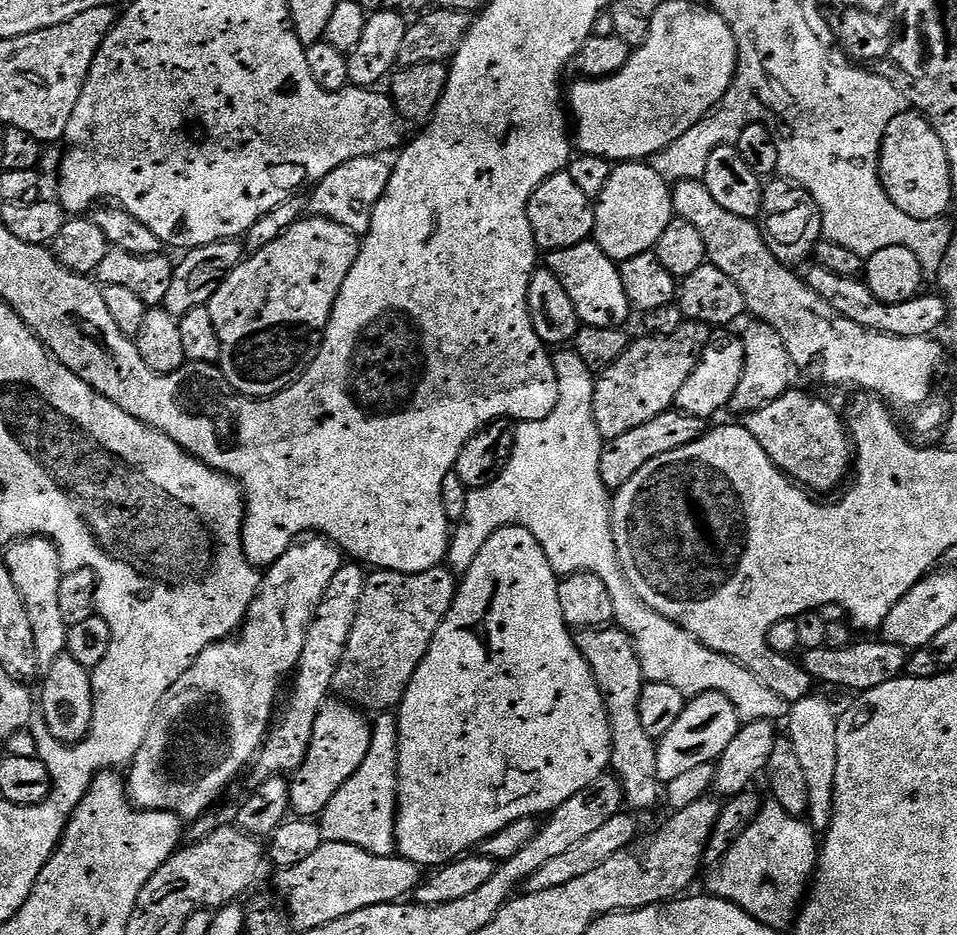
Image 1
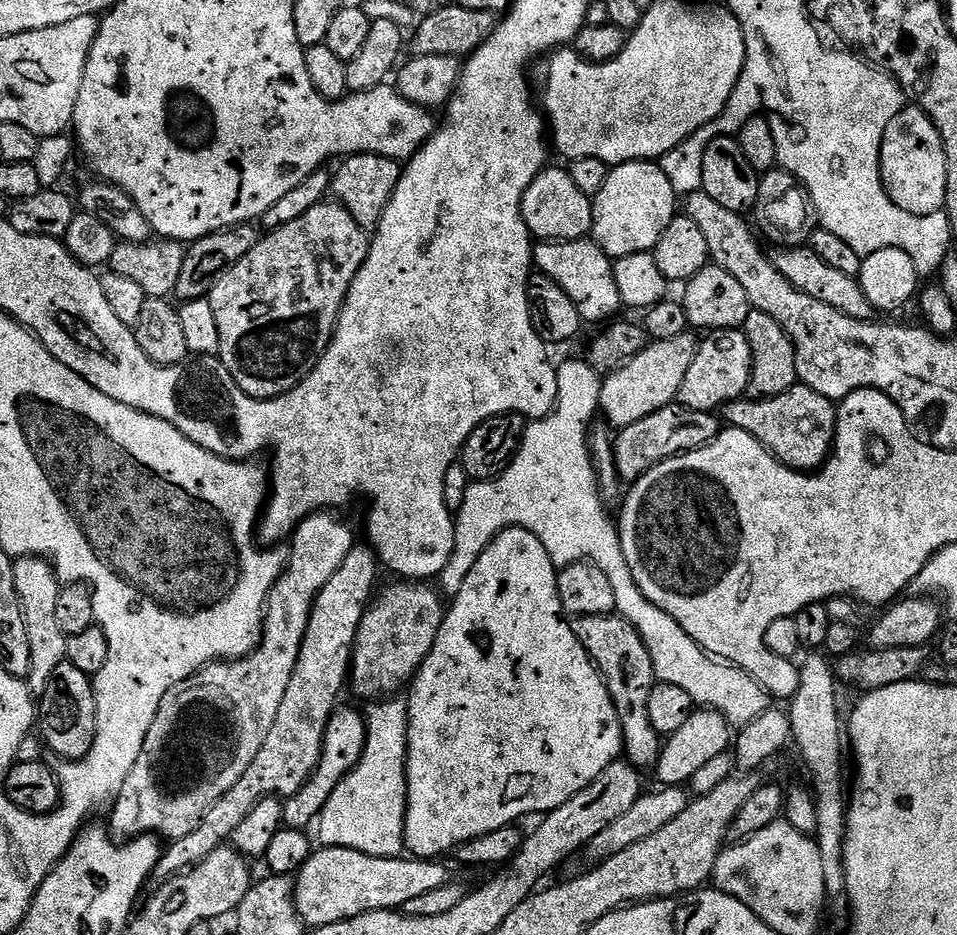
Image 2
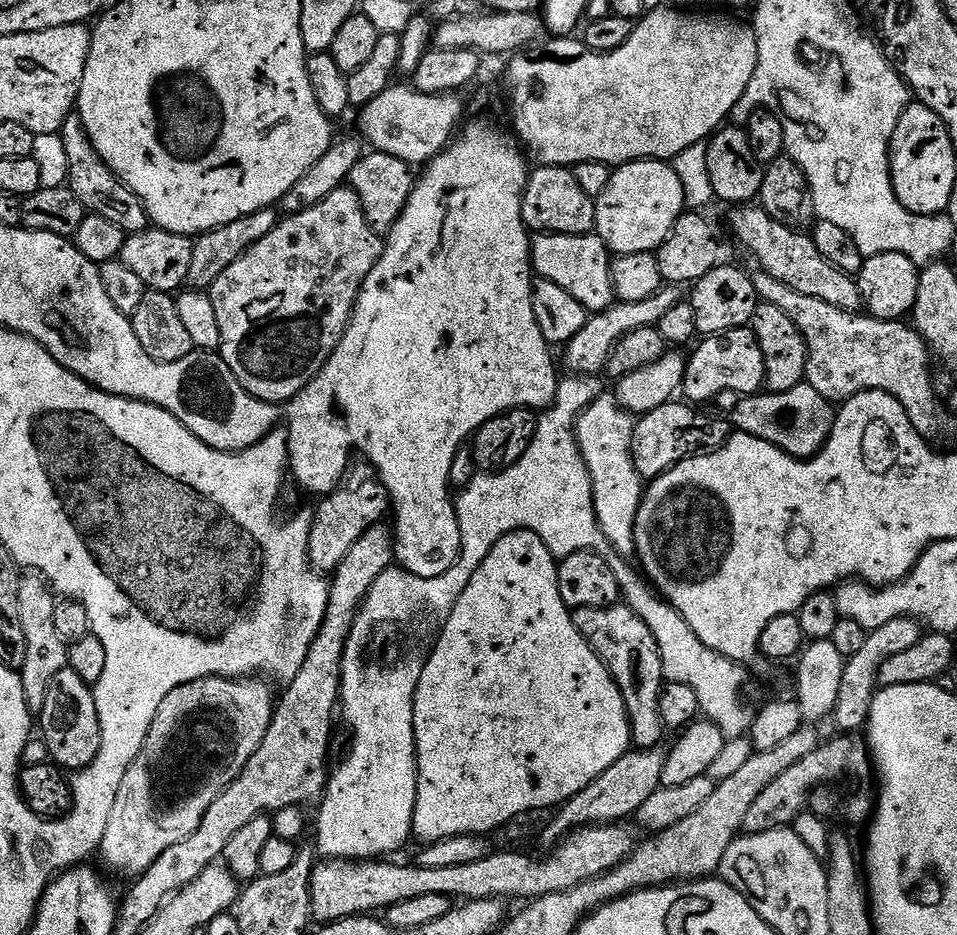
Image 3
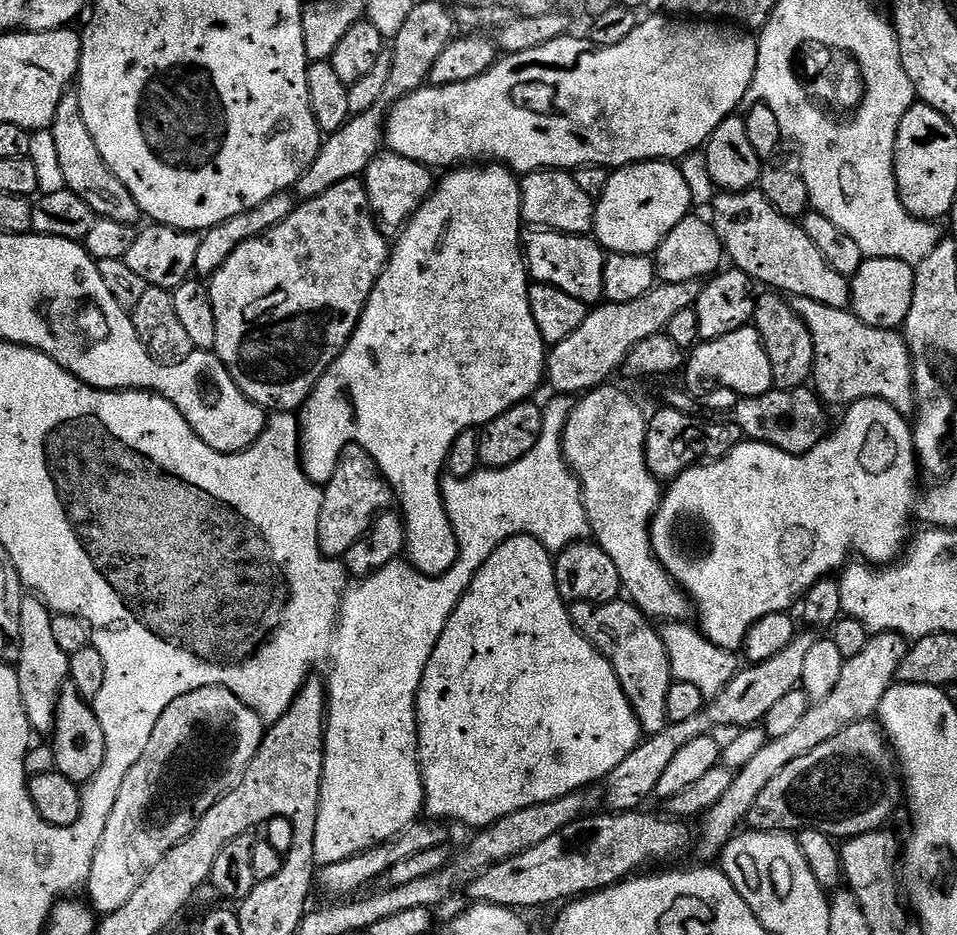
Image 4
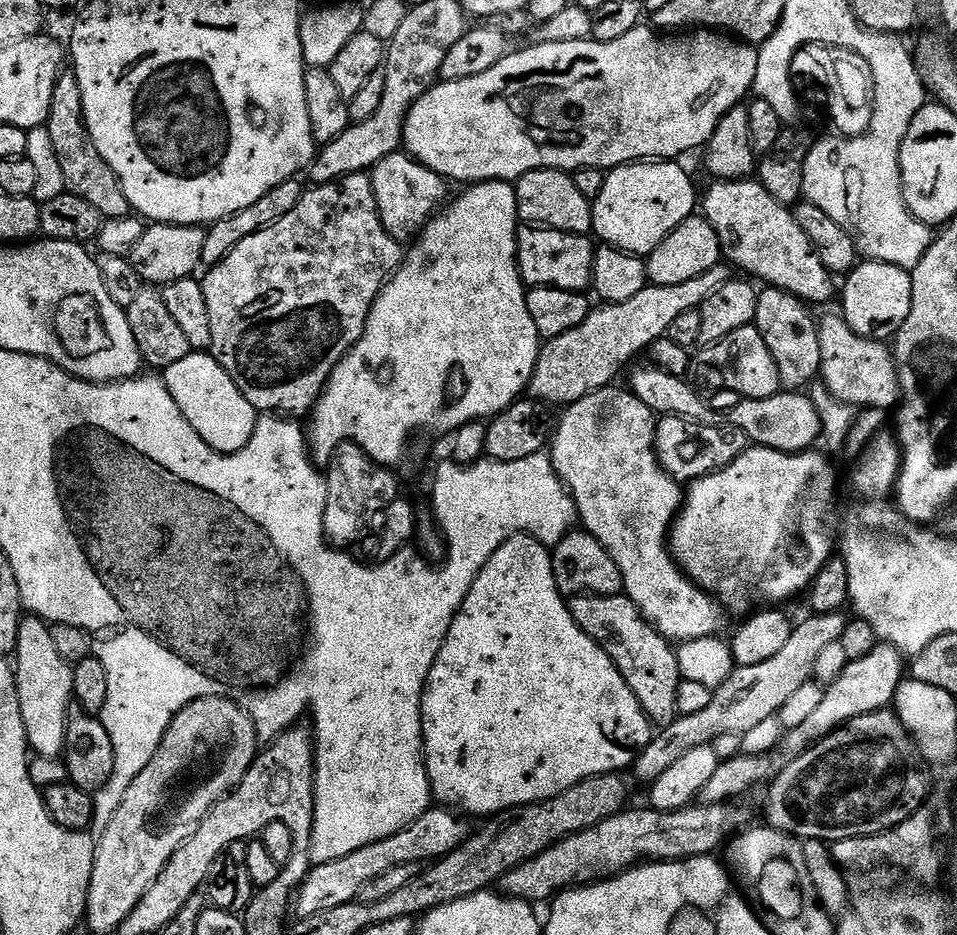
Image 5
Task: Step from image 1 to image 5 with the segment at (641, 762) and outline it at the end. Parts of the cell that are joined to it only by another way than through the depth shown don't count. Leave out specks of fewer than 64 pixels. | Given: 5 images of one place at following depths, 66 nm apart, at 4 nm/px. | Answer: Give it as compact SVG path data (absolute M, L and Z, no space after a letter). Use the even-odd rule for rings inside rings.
M623 594L574 596L568 600L568 609L576 625L612 659L622 678L626 678L626 686L638 698L650 723L662 729L676 721L678 686L682 679L676 648L645 622L631 598Z

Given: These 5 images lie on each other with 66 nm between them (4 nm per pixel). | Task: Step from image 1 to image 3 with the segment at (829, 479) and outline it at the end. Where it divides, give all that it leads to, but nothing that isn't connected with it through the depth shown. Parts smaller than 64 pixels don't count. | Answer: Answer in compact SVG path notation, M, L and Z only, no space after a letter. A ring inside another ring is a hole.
M806 382L794 386L794 390L785 392L764 390L757 395L743 397L742 404L744 404L742 431L759 440L770 442L775 448L782 449L787 456L797 458L815 456L822 447L822 437L826 438L832 433L832 424L828 421L834 416L833 405Z

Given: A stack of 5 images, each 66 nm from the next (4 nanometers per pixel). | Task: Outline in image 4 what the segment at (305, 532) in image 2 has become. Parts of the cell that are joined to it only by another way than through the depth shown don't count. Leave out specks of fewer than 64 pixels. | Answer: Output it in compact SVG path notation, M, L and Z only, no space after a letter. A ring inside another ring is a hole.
M358 444L346 445L334 474L328 483L323 485L322 491L324 497L322 498L322 514L318 518L318 542L325 556L329 558L344 557L350 550L350 546L354 546L354 542L358 542L358 538L362 538L362 534L366 534L366 530L370 530L372 521L376 519L377 515L389 511L394 504L394 493L391 486L380 473L378 465L373 462L372 455ZM219 684L190 690L162 710L142 758L134 762L126 782L122 782L118 802L110 810L106 831L94 854L86 893L97 913L122 910L134 890L142 886L142 878L174 846L201 827L206 810L246 774L246 766L258 754L265 731L260 715Z

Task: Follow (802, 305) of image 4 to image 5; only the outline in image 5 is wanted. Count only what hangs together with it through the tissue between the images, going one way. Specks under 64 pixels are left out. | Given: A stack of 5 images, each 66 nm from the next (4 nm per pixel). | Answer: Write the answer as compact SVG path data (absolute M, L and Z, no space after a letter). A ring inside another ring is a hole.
M836 314L819 321L818 346L822 346L819 379L835 400L851 404L856 410L892 410L897 407L900 383L896 373L896 358L887 343L854 334L843 315Z

